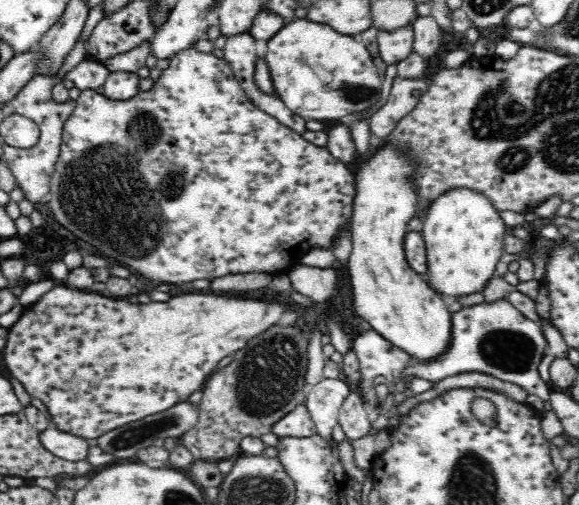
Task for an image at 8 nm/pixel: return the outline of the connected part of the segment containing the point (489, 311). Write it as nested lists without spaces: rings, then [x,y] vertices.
[[[507,299],[460,309],[451,316],[450,342],[434,362],[413,363],[404,374],[407,377],[421,377],[425,381],[436,382],[445,377],[483,371],[499,379],[523,386],[531,395],[543,401],[550,401],[551,389],[538,371],[545,355],[546,339],[539,322],[523,316]]]

